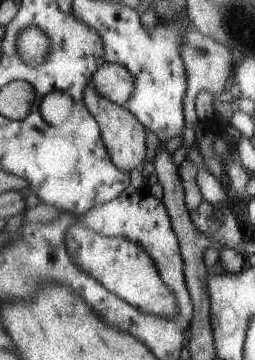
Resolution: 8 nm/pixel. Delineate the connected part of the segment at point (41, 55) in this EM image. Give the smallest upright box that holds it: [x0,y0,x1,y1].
[17,27,52,66]

